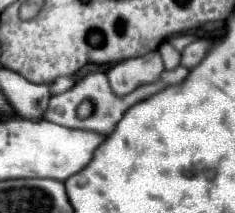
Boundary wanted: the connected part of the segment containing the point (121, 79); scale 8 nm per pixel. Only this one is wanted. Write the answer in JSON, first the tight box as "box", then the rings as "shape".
{"box":[107,52,163,96],"shape":[[[151,52],[141,58],[129,58],[111,66],[107,70],[107,76],[115,94],[125,96],[125,94],[131,94],[137,86],[157,82],[161,72],[163,72],[161,56],[159,52]]]}

